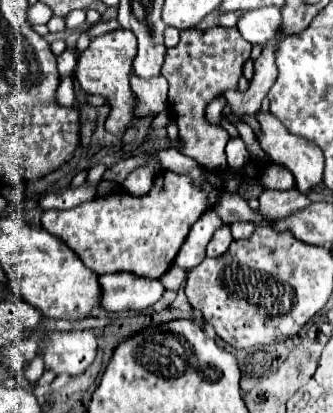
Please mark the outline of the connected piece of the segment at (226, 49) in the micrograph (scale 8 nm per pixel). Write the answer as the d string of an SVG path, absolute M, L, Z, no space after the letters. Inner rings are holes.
M214 26L206 32L184 30L178 46L166 50L162 76L170 84L168 102L174 120L180 128L180 138L184 142L180 152L212 170L222 170L224 166L228 166L224 154L228 132L220 126L210 126L204 120L204 108L220 92L238 88L238 78L242 76L242 64L250 58L250 50L252 44L246 42L236 28L220 28L220 26Z

